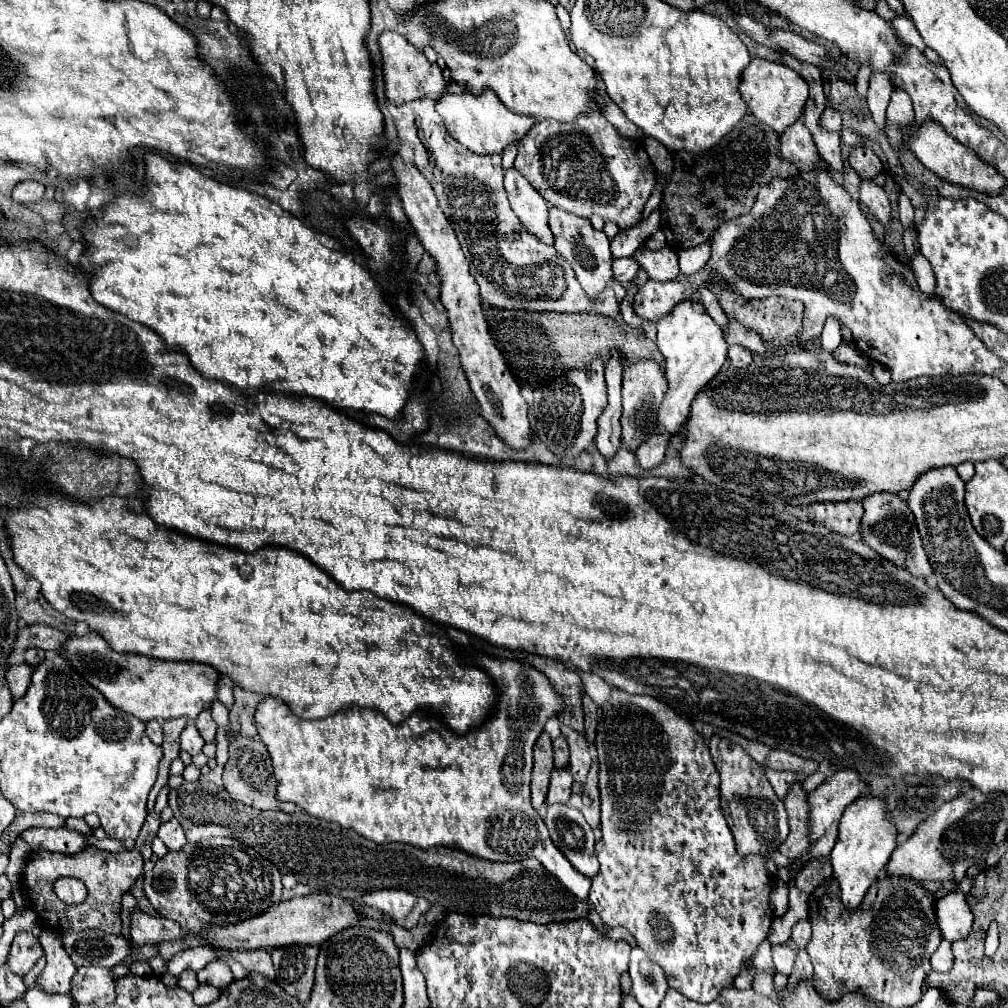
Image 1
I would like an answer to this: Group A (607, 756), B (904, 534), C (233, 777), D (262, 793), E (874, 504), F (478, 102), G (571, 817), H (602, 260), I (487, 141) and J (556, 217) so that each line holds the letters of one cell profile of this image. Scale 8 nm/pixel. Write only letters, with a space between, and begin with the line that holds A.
A
B E
C D
F I
G
H J

